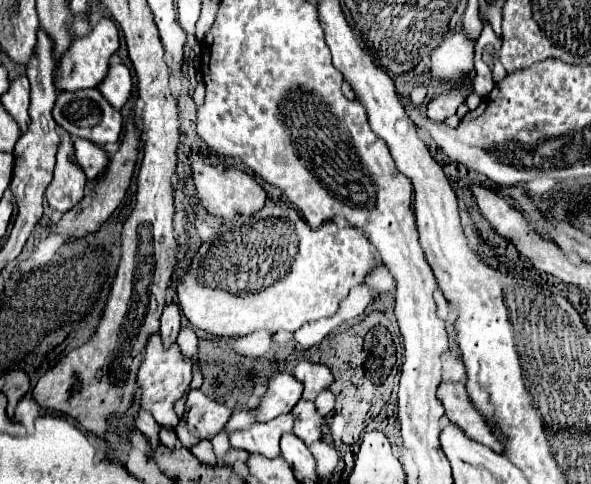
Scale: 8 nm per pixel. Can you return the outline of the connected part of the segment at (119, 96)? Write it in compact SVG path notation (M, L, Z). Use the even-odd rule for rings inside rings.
M112 64L108 70L108 76L98 86L98 90L104 94L104 98L114 106L122 108L130 96L132 96L132 74L126 64Z

